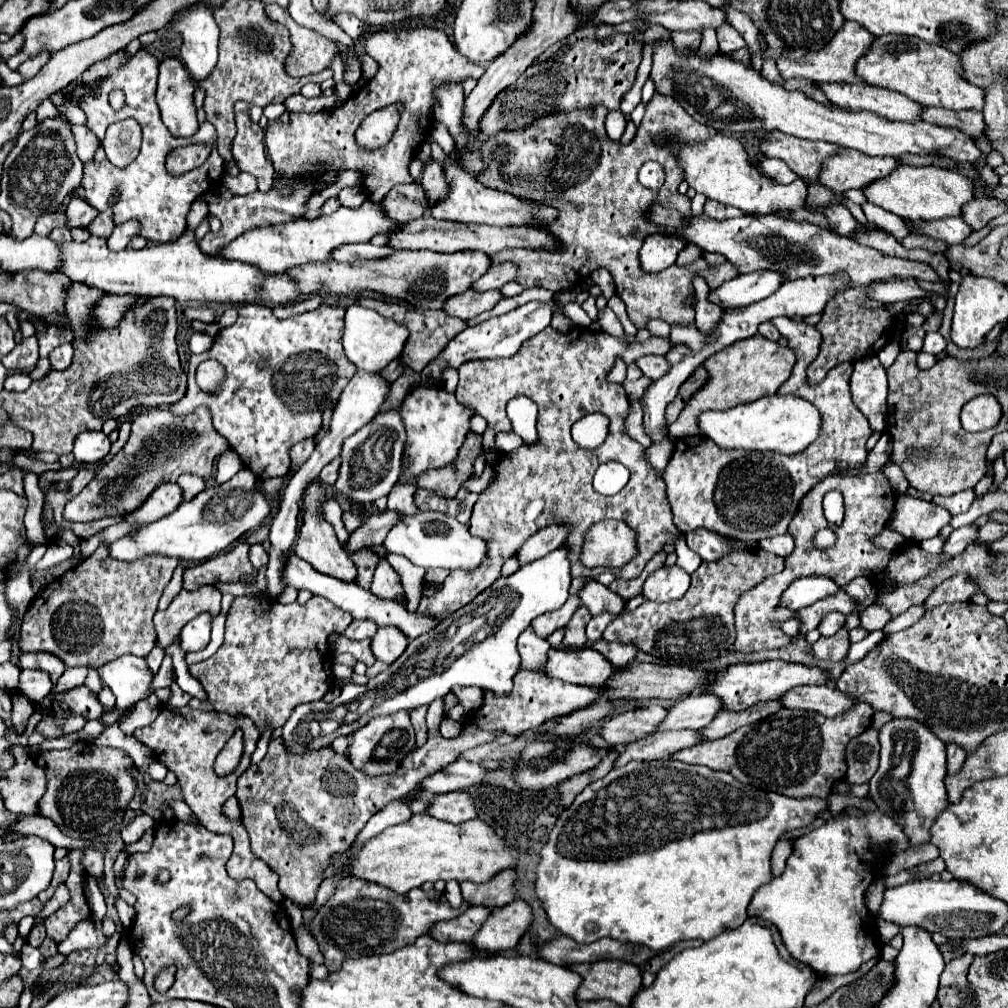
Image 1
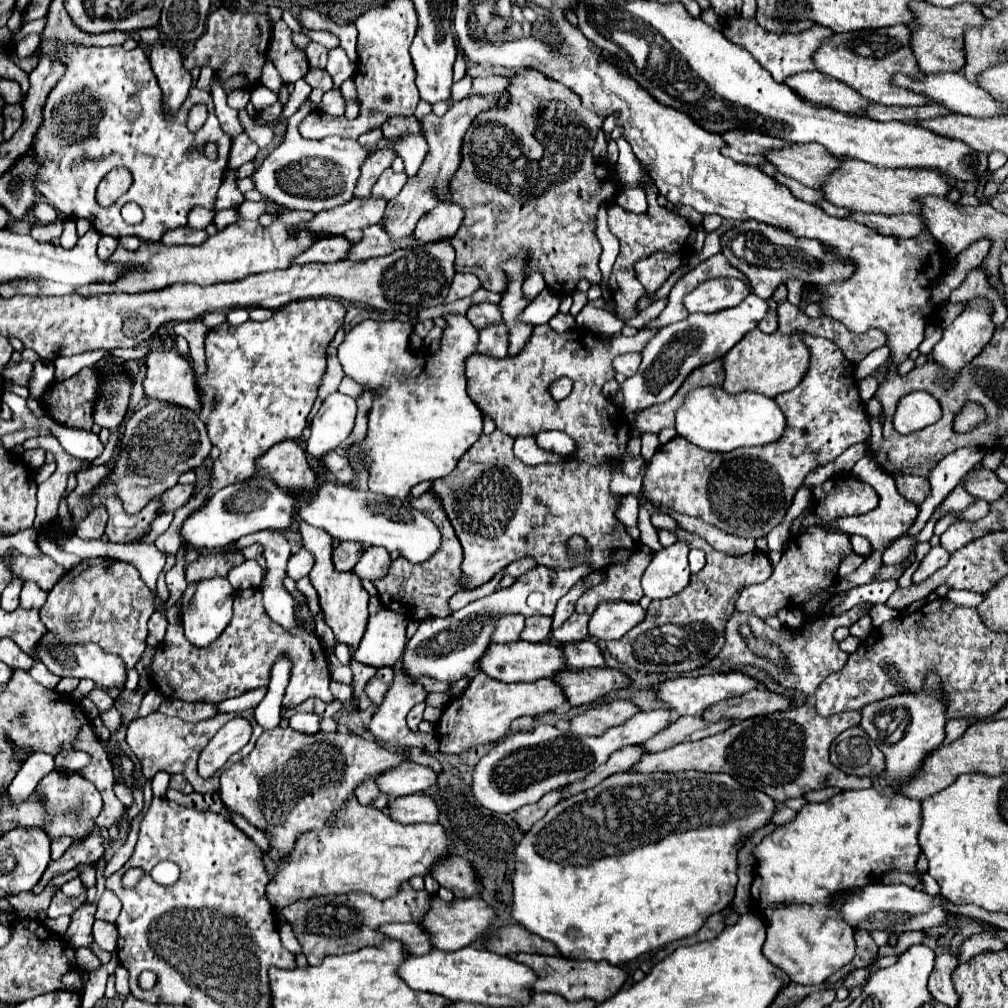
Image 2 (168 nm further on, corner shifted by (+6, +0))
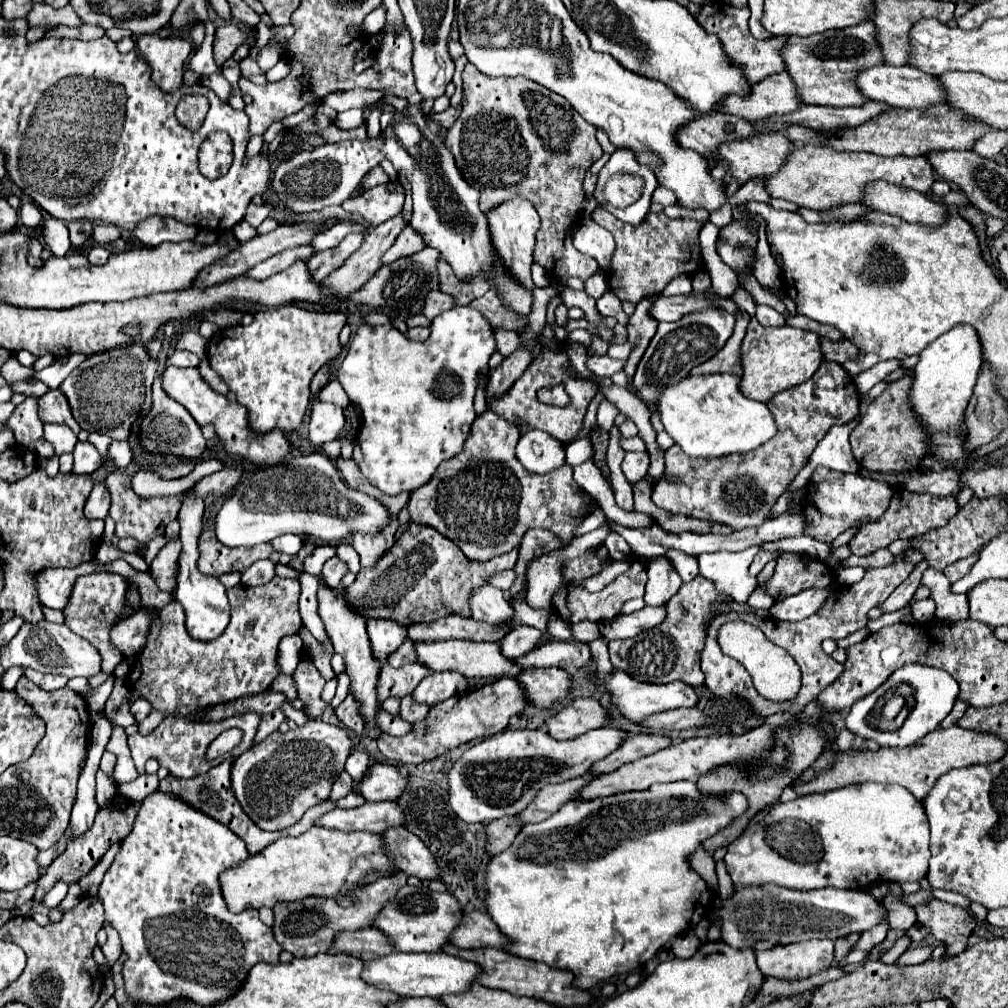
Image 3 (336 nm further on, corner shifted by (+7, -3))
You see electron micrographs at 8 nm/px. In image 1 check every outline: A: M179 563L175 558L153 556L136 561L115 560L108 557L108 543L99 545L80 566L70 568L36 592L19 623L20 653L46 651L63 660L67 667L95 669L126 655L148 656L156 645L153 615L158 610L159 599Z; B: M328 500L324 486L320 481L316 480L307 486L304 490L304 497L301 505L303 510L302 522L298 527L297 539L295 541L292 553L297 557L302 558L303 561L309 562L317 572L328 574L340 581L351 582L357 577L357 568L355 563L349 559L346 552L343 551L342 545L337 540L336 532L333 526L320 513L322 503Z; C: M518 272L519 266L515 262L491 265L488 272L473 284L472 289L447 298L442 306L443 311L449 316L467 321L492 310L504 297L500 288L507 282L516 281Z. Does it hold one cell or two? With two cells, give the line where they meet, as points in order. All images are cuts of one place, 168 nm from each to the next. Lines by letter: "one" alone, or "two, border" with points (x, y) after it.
A: one
B: one
C: two, border (472, 289), (479, 291), (499, 289)

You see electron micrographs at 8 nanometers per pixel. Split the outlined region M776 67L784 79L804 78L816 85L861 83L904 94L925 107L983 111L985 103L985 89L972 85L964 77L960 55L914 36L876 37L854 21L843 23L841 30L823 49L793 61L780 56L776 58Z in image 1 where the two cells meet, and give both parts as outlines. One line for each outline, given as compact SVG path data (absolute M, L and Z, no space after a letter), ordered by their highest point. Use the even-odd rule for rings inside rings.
M846 21L843 23L841 30L823 49L811 51L810 54L793 61L780 56L776 58L776 67L779 69L780 76L784 79L804 78L816 85L824 83L861 83L862 85L868 85L868 82L863 81L857 75L855 65L859 58L868 51L868 47L871 47L874 40L876 40L876 36L868 33L863 25L858 25L854 21Z
M880 35L868 47L868 51L859 58L855 65L855 71L868 85L880 87L904 94L925 107L946 108L947 110L978 110L983 111L985 103L985 89L974 86L964 77L961 69L960 55L945 49L934 43L925 42L914 36Z

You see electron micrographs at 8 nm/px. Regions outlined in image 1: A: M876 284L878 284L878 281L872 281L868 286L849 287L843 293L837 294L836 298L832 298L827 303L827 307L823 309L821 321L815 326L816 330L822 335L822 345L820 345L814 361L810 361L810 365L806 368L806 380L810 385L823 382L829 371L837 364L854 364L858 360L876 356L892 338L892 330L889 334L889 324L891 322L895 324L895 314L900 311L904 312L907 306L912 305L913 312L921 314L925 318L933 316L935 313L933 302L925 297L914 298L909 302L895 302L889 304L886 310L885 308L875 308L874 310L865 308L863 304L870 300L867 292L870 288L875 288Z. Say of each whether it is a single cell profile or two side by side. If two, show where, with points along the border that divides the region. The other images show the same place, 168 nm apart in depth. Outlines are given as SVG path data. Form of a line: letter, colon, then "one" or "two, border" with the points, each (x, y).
A: one

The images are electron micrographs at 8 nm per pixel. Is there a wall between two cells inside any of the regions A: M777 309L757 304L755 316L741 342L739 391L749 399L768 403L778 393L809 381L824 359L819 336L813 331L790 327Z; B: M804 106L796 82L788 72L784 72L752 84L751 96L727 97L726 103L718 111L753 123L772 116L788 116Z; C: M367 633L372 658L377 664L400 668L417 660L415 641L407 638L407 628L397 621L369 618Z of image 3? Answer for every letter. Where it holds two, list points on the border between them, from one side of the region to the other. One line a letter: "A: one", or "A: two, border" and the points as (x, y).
A: two, border (755, 316), (764, 326), (782, 326), (786, 324)
B: one
C: two, border (406, 637), (387, 659), (387, 663)

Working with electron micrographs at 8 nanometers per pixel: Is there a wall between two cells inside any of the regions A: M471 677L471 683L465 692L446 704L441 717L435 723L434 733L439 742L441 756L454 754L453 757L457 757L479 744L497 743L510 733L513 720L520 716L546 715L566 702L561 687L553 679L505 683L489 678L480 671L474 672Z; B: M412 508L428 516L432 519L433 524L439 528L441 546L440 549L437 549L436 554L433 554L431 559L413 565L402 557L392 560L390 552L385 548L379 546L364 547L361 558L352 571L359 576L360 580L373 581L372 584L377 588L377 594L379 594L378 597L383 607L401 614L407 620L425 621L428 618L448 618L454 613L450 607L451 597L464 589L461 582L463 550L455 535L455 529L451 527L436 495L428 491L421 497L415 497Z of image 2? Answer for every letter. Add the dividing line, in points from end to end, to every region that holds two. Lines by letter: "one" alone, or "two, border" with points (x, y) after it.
A: one
B: two, border (392, 560), (385, 575), (373, 581)

